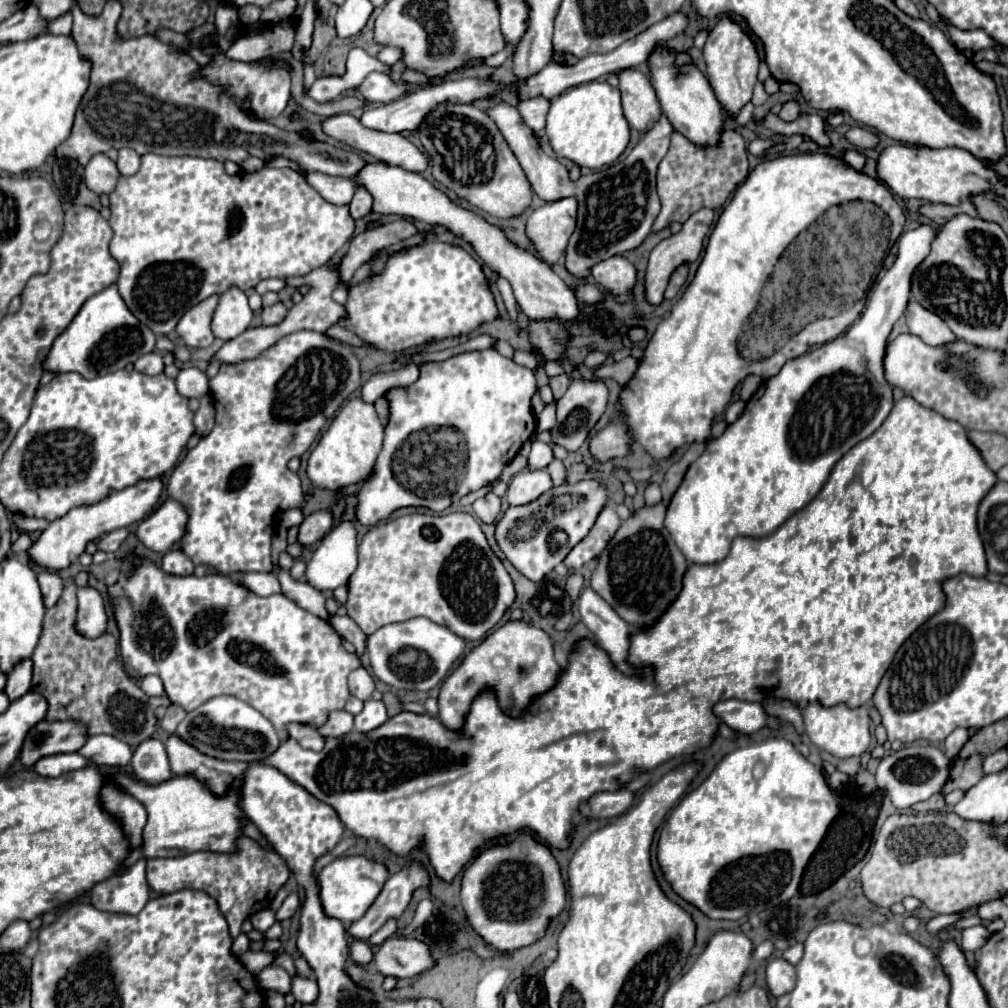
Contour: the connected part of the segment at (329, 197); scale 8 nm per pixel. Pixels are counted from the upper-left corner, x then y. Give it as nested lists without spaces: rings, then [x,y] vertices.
[[[304,173],[306,181],[332,205],[348,205],[354,197],[356,183],[324,173]]]

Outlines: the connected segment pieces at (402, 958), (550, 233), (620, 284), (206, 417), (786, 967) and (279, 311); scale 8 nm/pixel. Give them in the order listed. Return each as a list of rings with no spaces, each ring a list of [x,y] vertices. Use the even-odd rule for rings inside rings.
[[[390,937],[376,953],[376,969],[382,975],[392,975],[396,979],[416,977],[430,971],[434,965],[436,959],[432,957],[430,947],[418,939]]]
[[[564,197],[560,201],[548,201],[528,217],[526,233],[540,251],[542,259],[556,263],[566,251],[568,239],[576,227],[578,201],[576,197]]]
[[[608,257],[604,261],[598,261],[592,265],[592,279],[614,293],[614,297],[622,303],[626,301],[628,291],[636,283],[636,269],[630,261],[620,257]]]
[[[208,395],[200,397],[200,407],[194,413],[194,427],[196,427],[198,437],[208,435],[214,427],[214,405],[212,405],[212,399]]]
[[[776,957],[768,961],[766,967],[766,983],[774,997],[790,993],[796,987],[796,969],[786,959]]]
[[[278,301],[272,307],[262,309],[262,325],[278,325],[286,317],[286,307]]]

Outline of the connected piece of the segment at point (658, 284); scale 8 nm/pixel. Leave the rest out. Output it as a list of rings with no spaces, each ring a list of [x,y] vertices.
[[[700,209],[696,211],[684,225],[682,225],[682,231],[660,241],[654,251],[650,253],[650,261],[648,261],[648,269],[646,269],[646,277],[644,277],[644,291],[646,291],[646,301],[650,305],[660,305],[662,299],[664,299],[664,289],[668,285],[668,277],[672,275],[672,271],[682,265],[682,263],[692,263],[698,259],[700,251],[702,251],[702,243],[704,243],[704,237],[708,235],[710,227],[712,227],[712,221],[714,221],[714,211],[712,209]]]

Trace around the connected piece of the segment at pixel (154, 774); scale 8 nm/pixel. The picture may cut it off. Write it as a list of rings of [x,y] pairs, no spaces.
[[[146,739],[144,743],[140,743],[130,765],[134,767],[136,777],[148,785],[158,785],[172,779],[164,743],[158,739]]]

